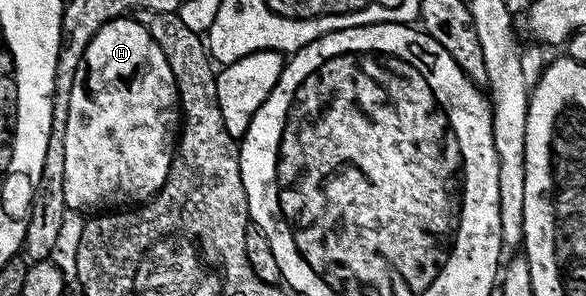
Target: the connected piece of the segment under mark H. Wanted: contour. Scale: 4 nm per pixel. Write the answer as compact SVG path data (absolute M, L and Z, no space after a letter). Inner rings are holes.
M132 16L116 18L107 24L103 24L103 28L99 28L99 32L95 32L91 44L87 44L85 61L82 62L79 77L75 80L75 88L71 88L71 108L67 112L67 128L63 140L63 196L65 197L66 207L78 212L86 212L85 210L91 210L89 212L109 212L114 208L133 208L138 204L148 202L150 198L154 198L163 188L173 163L175 131L179 126L179 114L174 109L177 105L176 78L172 75L171 67L163 54L162 48L159 48L159 44L152 39L148 28L141 23L137 23Z

